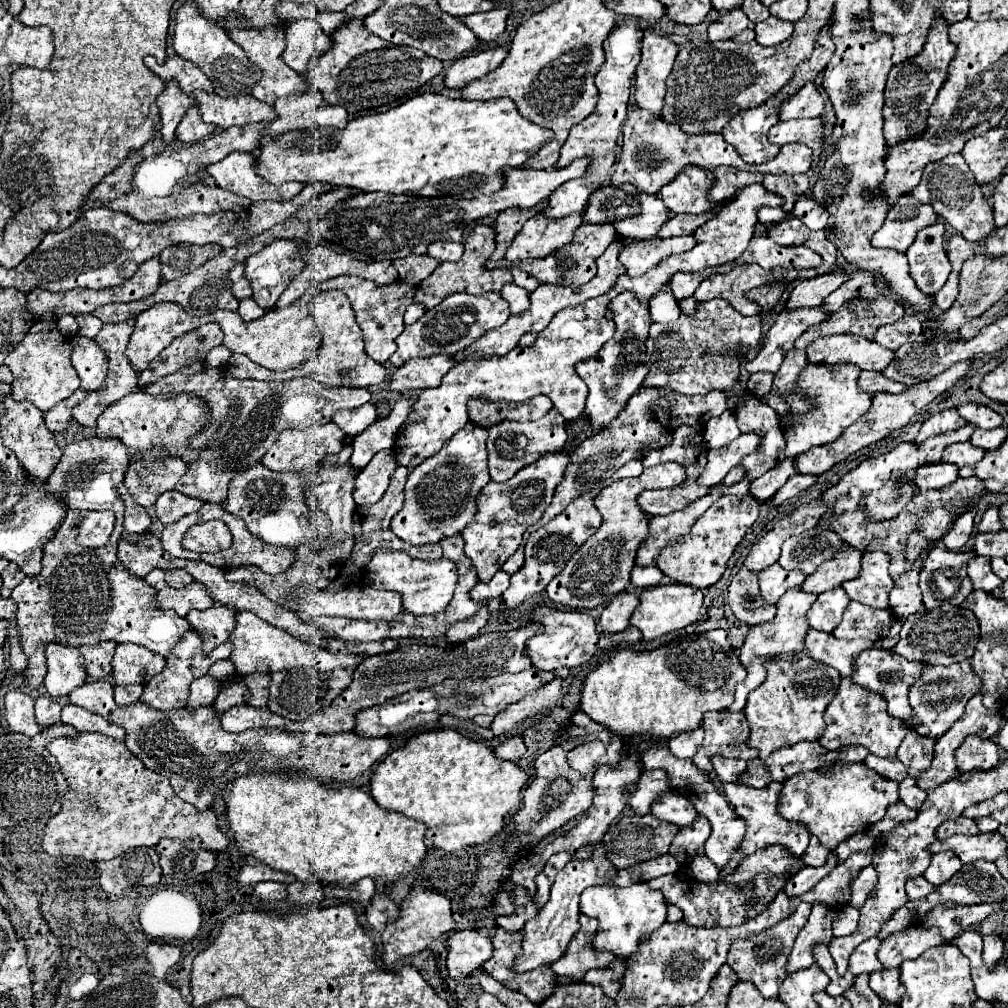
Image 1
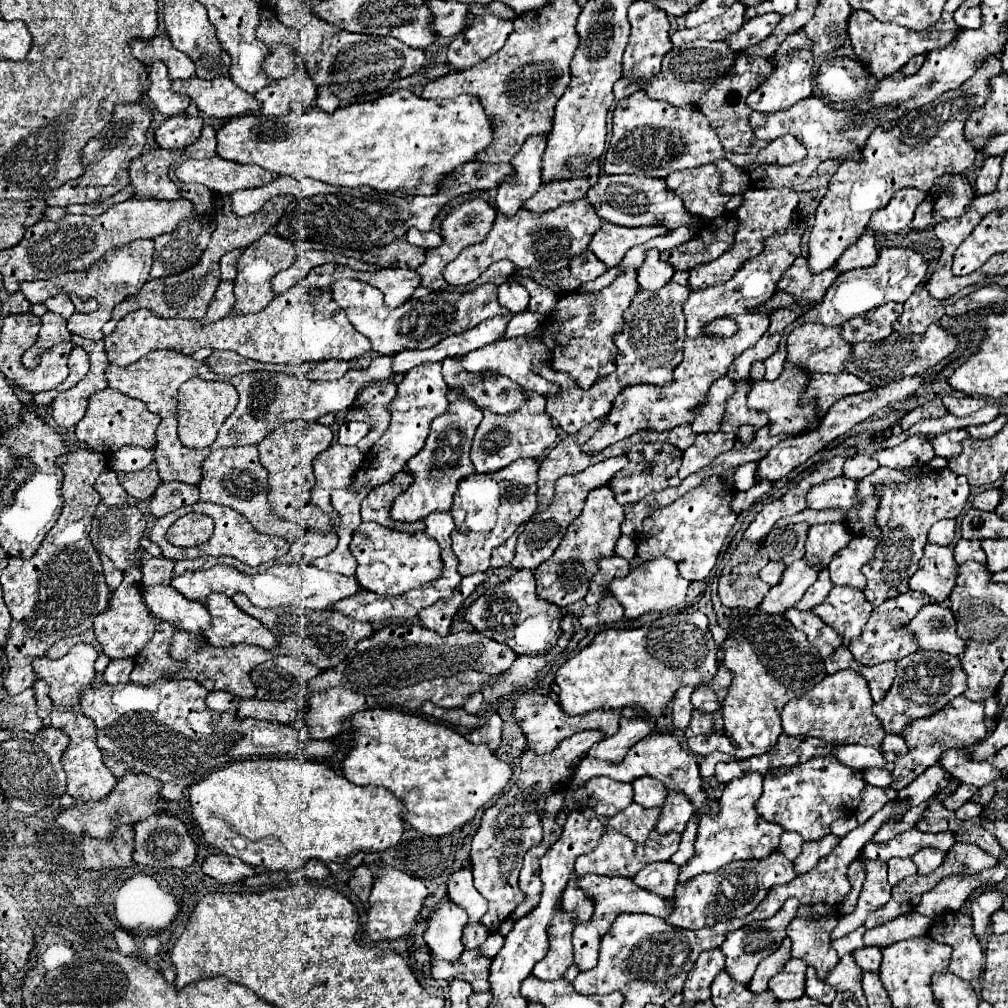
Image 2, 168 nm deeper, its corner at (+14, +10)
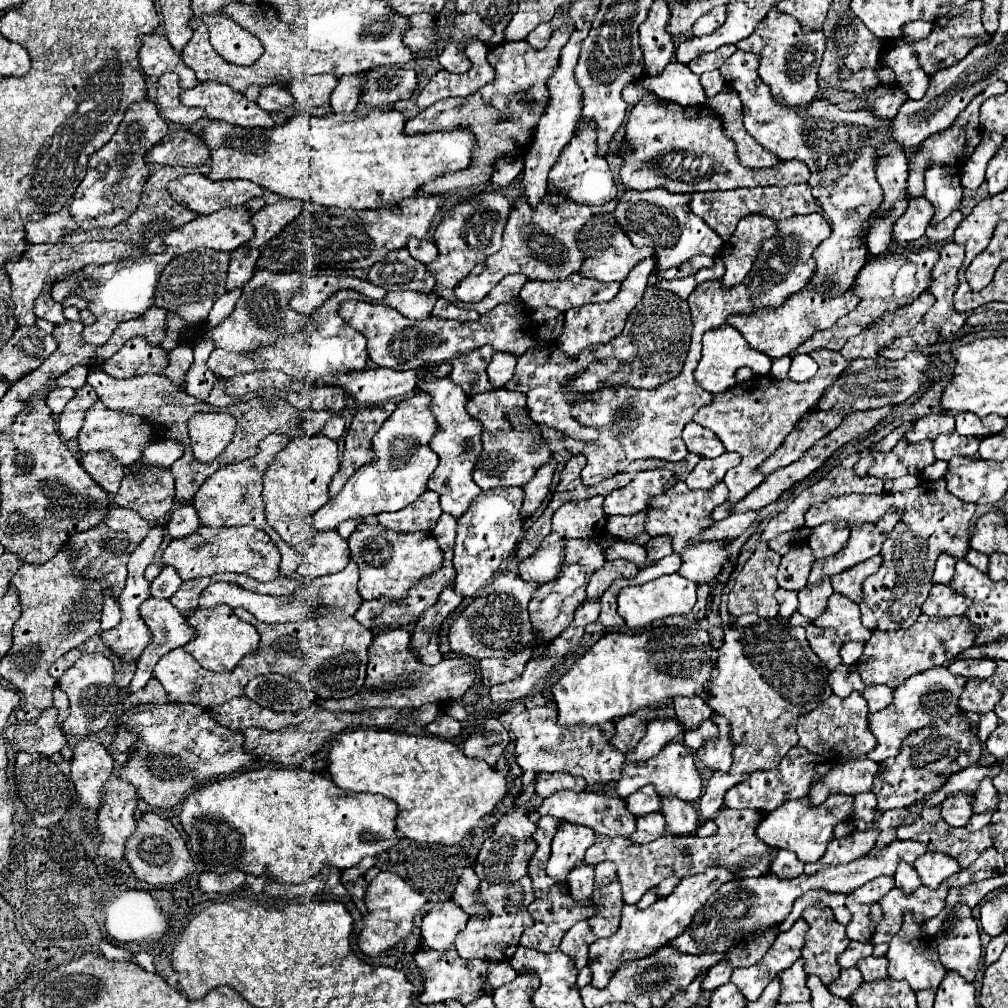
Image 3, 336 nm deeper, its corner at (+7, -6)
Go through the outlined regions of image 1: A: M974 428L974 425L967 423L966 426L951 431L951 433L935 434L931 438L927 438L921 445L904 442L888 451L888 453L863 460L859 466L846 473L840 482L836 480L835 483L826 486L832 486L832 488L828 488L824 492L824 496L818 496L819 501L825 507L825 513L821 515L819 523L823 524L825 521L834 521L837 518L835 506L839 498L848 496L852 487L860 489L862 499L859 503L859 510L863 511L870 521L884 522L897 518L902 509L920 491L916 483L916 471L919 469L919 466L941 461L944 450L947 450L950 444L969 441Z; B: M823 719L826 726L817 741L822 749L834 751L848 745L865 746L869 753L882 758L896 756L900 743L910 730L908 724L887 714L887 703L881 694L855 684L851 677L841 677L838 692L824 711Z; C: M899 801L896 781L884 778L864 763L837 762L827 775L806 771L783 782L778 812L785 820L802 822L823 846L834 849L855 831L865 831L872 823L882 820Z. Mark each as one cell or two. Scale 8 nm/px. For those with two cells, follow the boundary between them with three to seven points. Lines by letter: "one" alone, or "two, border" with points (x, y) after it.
A: one
B: one
C: one

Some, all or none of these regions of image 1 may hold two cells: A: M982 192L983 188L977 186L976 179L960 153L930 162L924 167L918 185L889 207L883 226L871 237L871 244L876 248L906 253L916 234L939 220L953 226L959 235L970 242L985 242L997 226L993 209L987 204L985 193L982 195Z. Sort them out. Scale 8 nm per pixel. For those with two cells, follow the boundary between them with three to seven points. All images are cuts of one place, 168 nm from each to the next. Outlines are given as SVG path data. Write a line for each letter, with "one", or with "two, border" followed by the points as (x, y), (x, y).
A: two, border (909, 194), (918, 201), (927, 203), (940, 219)

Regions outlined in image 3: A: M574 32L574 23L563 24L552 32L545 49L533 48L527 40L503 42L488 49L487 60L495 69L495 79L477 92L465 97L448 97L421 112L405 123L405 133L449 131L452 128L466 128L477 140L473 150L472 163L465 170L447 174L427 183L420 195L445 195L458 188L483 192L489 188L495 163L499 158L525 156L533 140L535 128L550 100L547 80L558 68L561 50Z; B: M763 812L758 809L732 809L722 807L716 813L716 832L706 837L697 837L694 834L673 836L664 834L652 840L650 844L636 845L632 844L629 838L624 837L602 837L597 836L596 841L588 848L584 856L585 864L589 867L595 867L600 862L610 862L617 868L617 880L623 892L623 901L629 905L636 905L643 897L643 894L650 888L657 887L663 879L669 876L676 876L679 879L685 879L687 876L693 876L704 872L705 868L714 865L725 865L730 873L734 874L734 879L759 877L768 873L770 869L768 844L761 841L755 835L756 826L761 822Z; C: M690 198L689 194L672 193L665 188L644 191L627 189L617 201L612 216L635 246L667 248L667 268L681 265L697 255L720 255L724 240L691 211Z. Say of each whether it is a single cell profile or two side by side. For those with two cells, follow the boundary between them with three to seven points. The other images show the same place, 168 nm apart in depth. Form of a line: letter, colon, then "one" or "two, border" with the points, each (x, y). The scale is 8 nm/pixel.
A: one
B: one
C: one

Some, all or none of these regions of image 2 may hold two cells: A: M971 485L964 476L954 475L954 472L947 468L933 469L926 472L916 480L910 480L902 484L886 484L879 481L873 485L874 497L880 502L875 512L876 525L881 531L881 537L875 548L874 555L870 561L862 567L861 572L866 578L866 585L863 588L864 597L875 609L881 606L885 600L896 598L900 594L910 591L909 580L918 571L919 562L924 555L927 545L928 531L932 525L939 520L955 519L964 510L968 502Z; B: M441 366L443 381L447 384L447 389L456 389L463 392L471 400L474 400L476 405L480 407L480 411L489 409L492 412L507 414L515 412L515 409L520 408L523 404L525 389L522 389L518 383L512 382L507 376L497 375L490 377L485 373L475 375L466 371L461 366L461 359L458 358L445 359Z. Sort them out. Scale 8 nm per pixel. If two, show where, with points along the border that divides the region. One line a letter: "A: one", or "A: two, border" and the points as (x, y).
A: one
B: one

